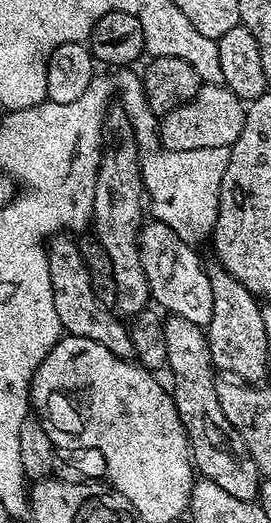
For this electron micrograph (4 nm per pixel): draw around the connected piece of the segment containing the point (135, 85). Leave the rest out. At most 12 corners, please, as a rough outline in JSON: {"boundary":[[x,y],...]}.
{"boundary":[[137,71],[118,76],[153,219],[185,244],[214,230],[229,148],[160,146]]}

